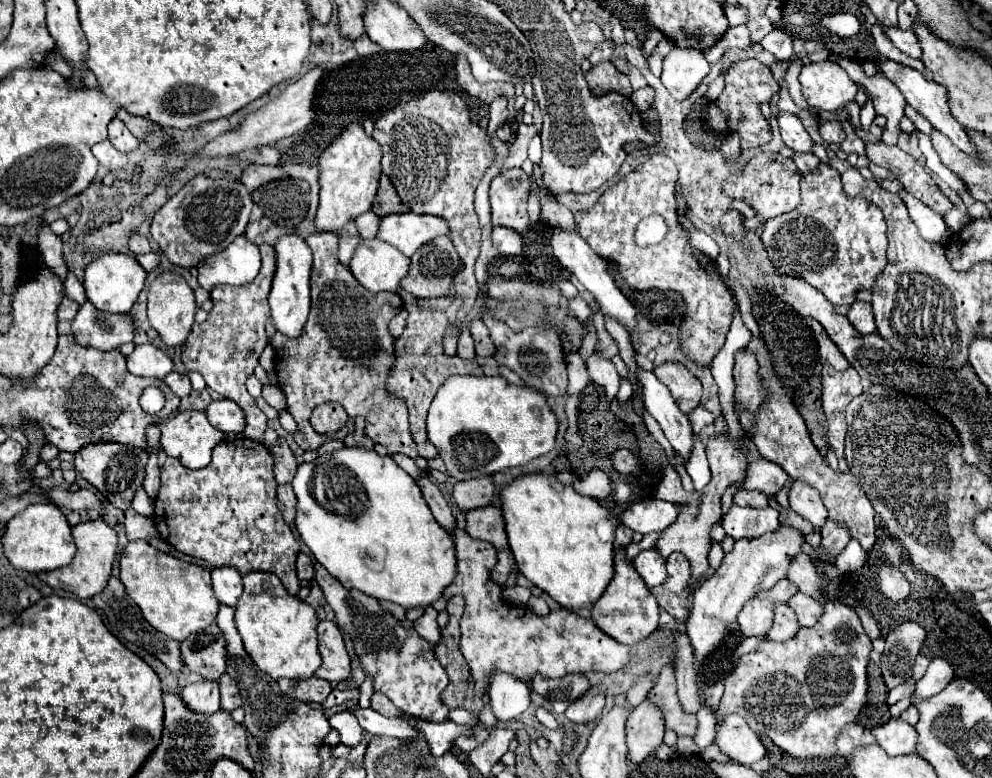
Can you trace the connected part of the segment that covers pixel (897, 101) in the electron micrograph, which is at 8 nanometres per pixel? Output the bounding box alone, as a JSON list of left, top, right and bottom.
[830,55,906,145]

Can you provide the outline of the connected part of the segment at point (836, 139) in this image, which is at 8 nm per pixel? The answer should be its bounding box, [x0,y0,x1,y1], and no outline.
[820,119,846,143]

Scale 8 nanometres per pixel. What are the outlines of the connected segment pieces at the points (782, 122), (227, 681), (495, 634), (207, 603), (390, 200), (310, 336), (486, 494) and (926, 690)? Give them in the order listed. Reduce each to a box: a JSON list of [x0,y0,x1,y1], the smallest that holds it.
[[778,113,814,153],[220,673,240,711],[432,525,630,695],[120,541,220,641],[374,175,408,217],[268,233,418,459],[452,475,496,511],[916,657,956,697]]

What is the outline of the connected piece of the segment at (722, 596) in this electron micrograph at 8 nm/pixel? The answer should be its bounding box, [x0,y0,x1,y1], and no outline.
[686,523,804,669]

